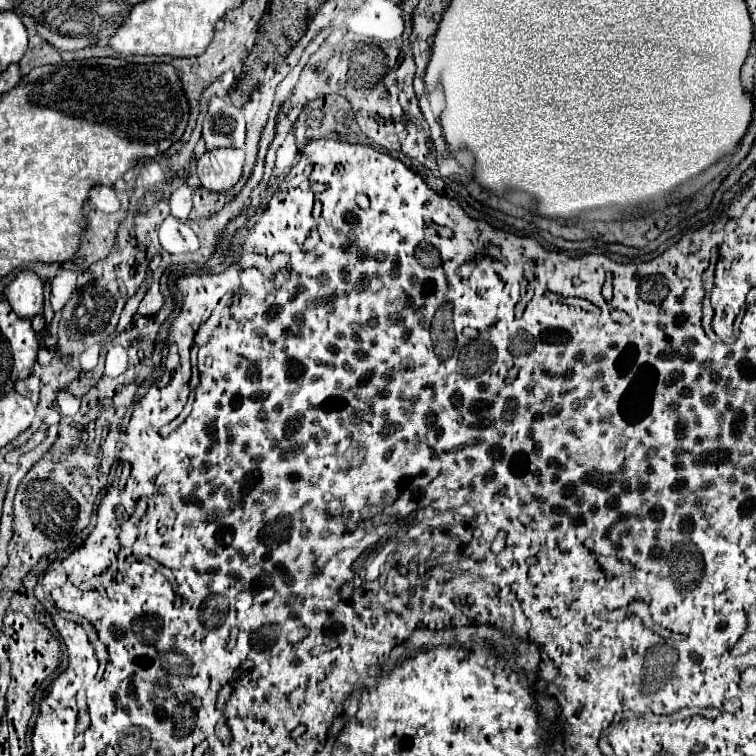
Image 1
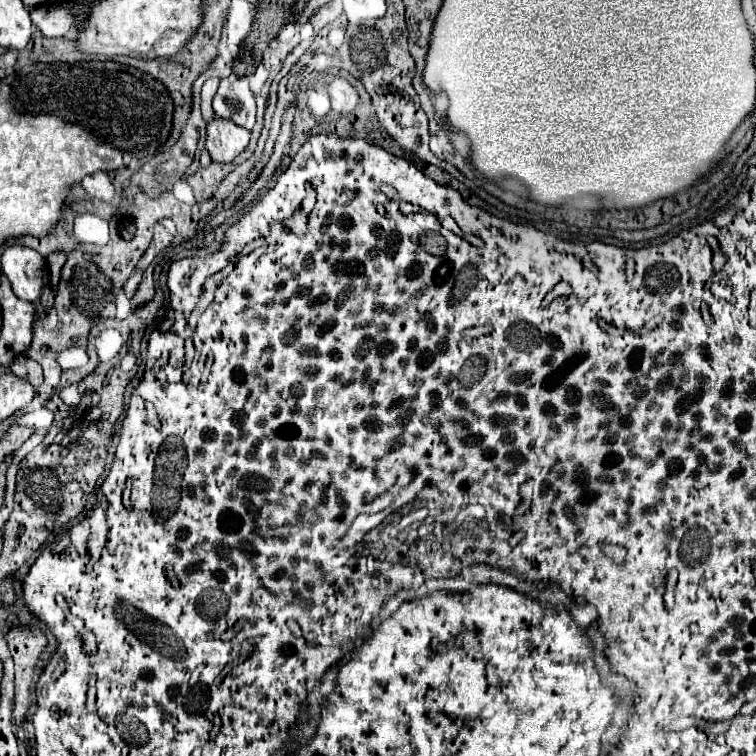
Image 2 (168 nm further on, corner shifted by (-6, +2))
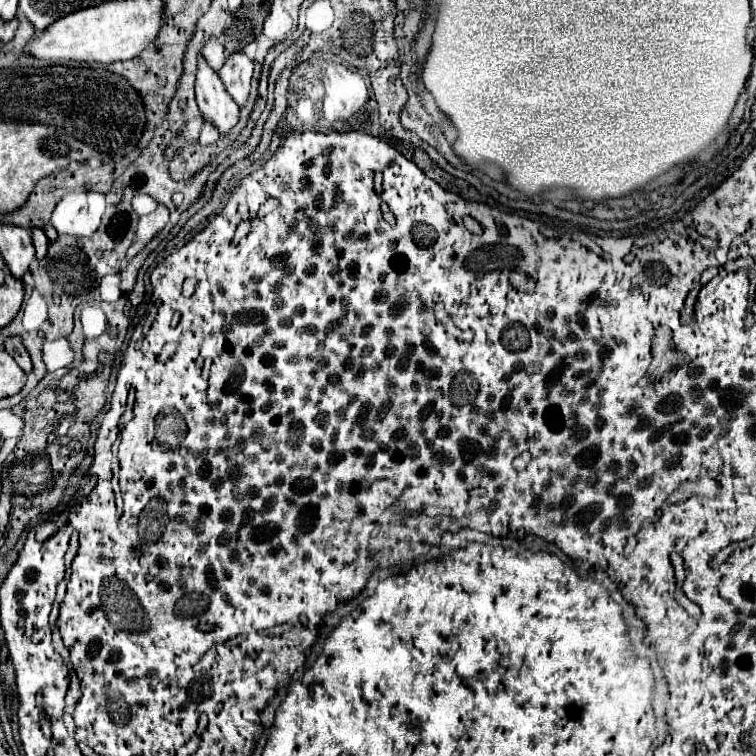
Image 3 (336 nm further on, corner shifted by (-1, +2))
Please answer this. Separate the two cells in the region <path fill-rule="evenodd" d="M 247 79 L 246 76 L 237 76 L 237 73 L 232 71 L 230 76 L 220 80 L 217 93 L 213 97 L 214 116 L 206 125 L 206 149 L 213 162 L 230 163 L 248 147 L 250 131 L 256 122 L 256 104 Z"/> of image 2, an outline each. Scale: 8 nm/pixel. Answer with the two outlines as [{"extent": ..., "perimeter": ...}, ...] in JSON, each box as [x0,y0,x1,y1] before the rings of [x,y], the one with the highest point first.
[{"extent":[212,71,256,131],"perimeter":[[[232,71],[230,76],[220,80],[212,106],[217,117],[236,122],[236,125],[251,131],[256,122],[256,104],[247,79]]]},{"extent":[206,115,250,163],"perimeter":[[[214,115],[206,126],[206,149],[213,162],[230,163],[247,149],[250,131],[236,122]]]}]

